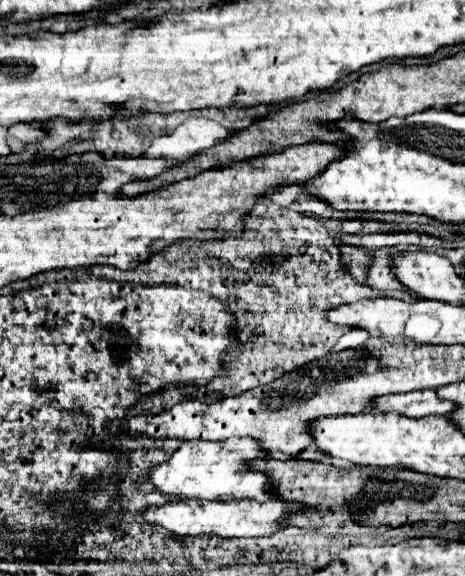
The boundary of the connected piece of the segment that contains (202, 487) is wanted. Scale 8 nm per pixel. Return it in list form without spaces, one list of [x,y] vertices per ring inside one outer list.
[[[237,437],[227,441],[185,441],[169,461],[153,467],[149,481],[167,495],[181,499],[257,499],[265,501],[273,493],[273,483],[265,473],[249,469],[251,459],[263,455],[259,441],[251,437]]]

